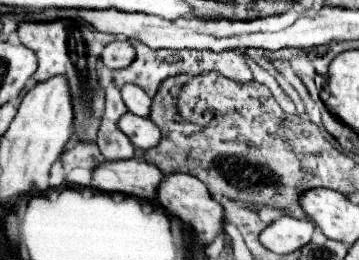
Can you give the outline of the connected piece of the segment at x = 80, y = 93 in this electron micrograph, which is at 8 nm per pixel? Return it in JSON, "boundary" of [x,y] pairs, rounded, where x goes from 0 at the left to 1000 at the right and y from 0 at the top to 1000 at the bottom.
{"boundary":[[[162,73],[134,88],[106,81],[61,81],[50,96],[56,158],[84,181],[106,219],[106,273],[95,281],[95,312],[128,312],[150,288],[184,288],[201,327],[206,373],[206,504],[228,542],[262,542],[267,504],[279,488],[279,458],[290,435],[290,342],[273,327],[267,304],[267,150],[256,104],[217,73]]]}

